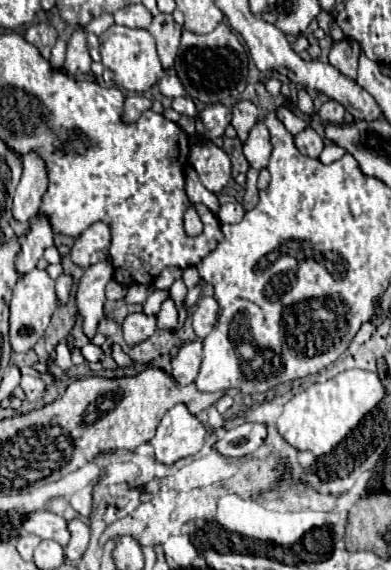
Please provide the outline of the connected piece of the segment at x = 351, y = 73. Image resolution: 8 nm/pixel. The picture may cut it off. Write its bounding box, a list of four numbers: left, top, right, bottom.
[329,41,361,79]

